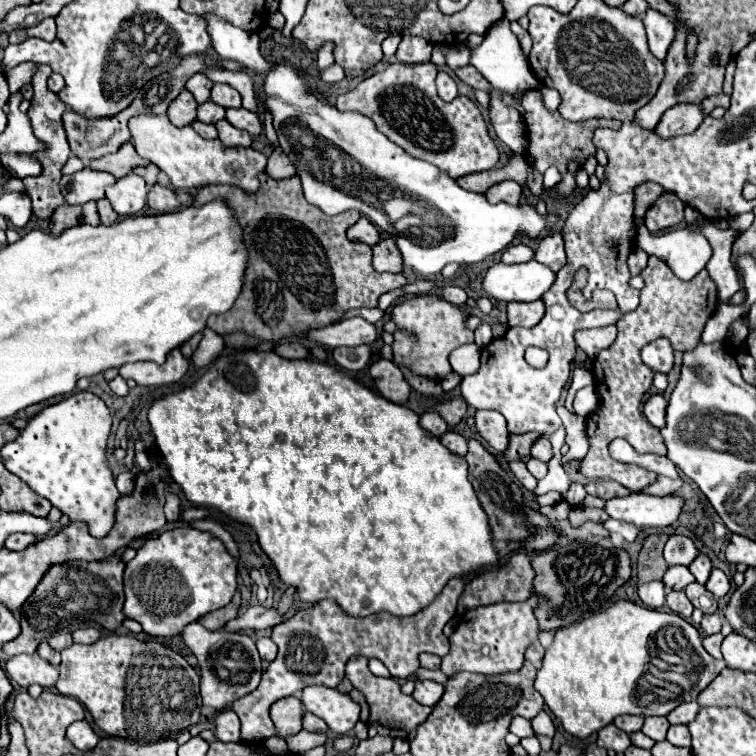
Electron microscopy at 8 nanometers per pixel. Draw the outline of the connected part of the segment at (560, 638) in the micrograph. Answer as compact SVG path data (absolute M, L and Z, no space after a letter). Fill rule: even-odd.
M616 601L606 611L594 613L592 617L574 625L556 629L554 643L546 649L534 687L544 697L544 703L550 707L550 711L562 721L562 727L570 735L586 739L588 735L610 725L614 717L622 713L642 717L668 715L680 703L694 701L698 693L706 689L724 667L724 661L716 661L706 653L698 629L690 625L684 617L676 613L660 613L654 609L646 609L630 601ZM676 629L682 629L682 647L674 637Z

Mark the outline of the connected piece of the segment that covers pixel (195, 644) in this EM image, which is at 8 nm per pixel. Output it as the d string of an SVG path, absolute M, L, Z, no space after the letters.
M192 623L182 631L184 643L192 649L200 665L200 695L206 707L216 711L228 709L238 697L252 693L262 675L262 659L258 655L256 643L250 635L244 633L230 633L224 629L208 631L202 629L200 623Z

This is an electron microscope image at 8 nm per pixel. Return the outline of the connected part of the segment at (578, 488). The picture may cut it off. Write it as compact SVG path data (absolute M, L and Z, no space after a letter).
M570 483L568 491L566 491L566 493L562 493L562 499L564 499L566 503L576 505L576 507L578 507L578 505L582 505L584 497L586 497L586 489L584 489L584 485L582 485L582 483Z

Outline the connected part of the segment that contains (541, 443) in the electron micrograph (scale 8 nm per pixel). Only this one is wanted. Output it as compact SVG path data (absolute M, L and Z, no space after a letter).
M540 437L540 439L536 439L536 443L532 445L530 455L536 457L536 459L540 459L540 461L544 461L544 463L550 461L550 457L552 457L552 447L550 447L548 437Z

